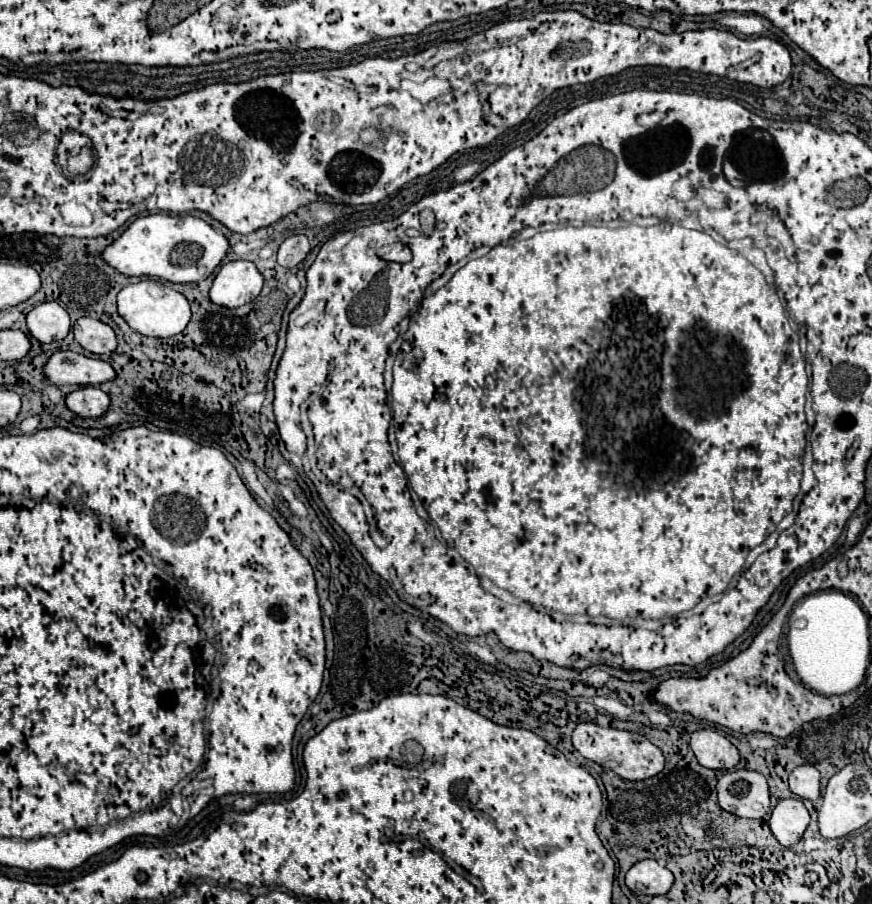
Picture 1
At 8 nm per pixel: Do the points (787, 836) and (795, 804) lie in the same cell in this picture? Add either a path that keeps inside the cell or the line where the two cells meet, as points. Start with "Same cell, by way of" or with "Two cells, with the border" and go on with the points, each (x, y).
Same cell, by way of (787, 818)

